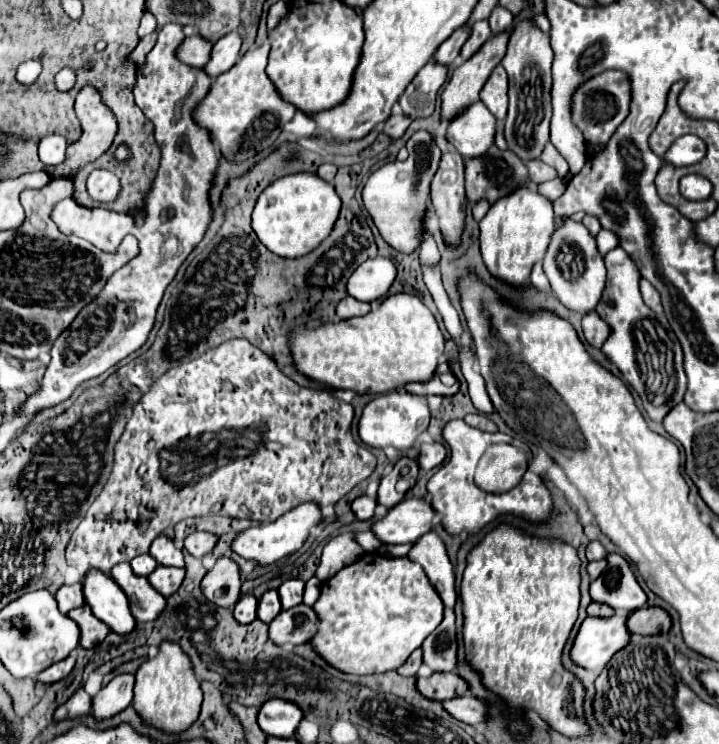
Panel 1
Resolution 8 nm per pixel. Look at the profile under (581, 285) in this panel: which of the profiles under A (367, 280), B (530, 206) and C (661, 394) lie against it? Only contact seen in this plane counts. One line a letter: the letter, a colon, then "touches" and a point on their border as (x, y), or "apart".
A: apart
B: touches (548, 244)
C: touches (605, 283)

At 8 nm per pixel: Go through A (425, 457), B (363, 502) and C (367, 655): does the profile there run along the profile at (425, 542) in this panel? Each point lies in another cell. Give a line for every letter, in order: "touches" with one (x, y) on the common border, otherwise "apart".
A: apart
B: apart
C: touches (428, 579)

